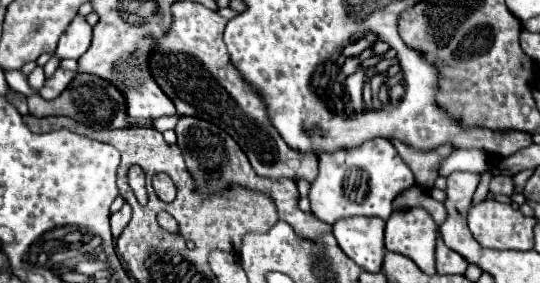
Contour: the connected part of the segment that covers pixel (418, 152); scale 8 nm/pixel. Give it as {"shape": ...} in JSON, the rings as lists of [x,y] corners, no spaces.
{"shape":[[[390,139],[390,141],[396,147],[396,151],[400,153],[400,157],[410,165],[412,173],[416,175],[416,183],[422,185],[424,189],[434,185],[434,179],[438,177],[438,163],[452,153],[450,143],[440,145],[432,151],[422,151],[422,149],[414,149],[398,139]]]}

